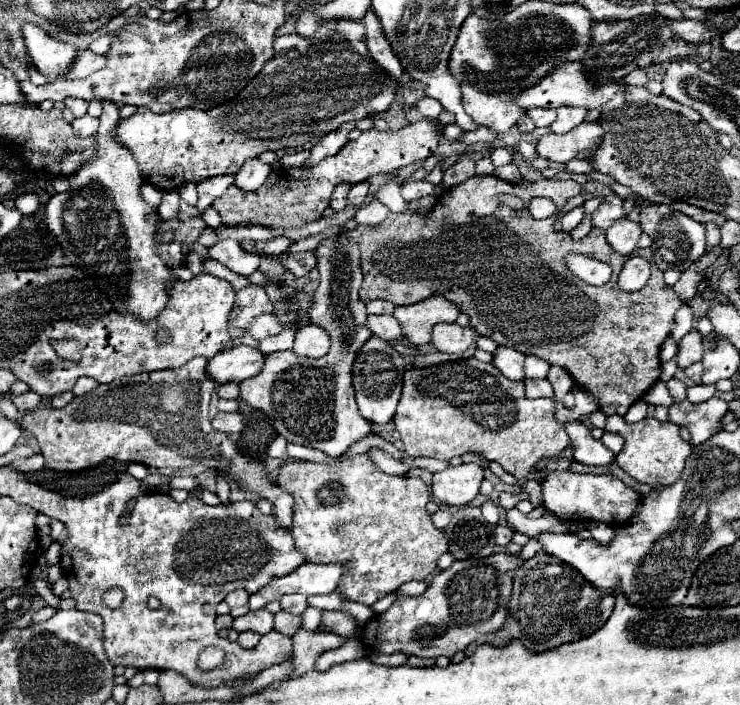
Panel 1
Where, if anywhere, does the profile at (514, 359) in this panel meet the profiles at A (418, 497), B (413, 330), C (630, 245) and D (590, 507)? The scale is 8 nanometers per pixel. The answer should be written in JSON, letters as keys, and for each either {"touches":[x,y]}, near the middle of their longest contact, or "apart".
{"A":"apart","B":"apart","C":"apart","D":"apart"}

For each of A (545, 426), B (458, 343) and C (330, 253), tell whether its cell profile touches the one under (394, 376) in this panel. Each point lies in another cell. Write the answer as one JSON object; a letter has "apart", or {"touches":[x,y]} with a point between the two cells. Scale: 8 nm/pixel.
{"A":{"touches":[400,394]},"B":"apart","C":{"touches":[353,386]}}

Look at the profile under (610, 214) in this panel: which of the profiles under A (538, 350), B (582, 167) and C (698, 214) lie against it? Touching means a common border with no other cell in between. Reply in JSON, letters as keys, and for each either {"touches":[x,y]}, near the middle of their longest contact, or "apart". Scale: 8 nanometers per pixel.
{"A":{"touches":[599,228]},"B":"apart","C":"apart"}

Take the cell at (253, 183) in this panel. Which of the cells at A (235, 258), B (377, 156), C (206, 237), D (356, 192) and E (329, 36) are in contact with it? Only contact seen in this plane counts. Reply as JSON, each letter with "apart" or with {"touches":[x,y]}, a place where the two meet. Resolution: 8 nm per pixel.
{"A":"apart","B":{"touches":[255,190]},"C":"apart","D":"apart","E":{"touches":[243,164]}}

